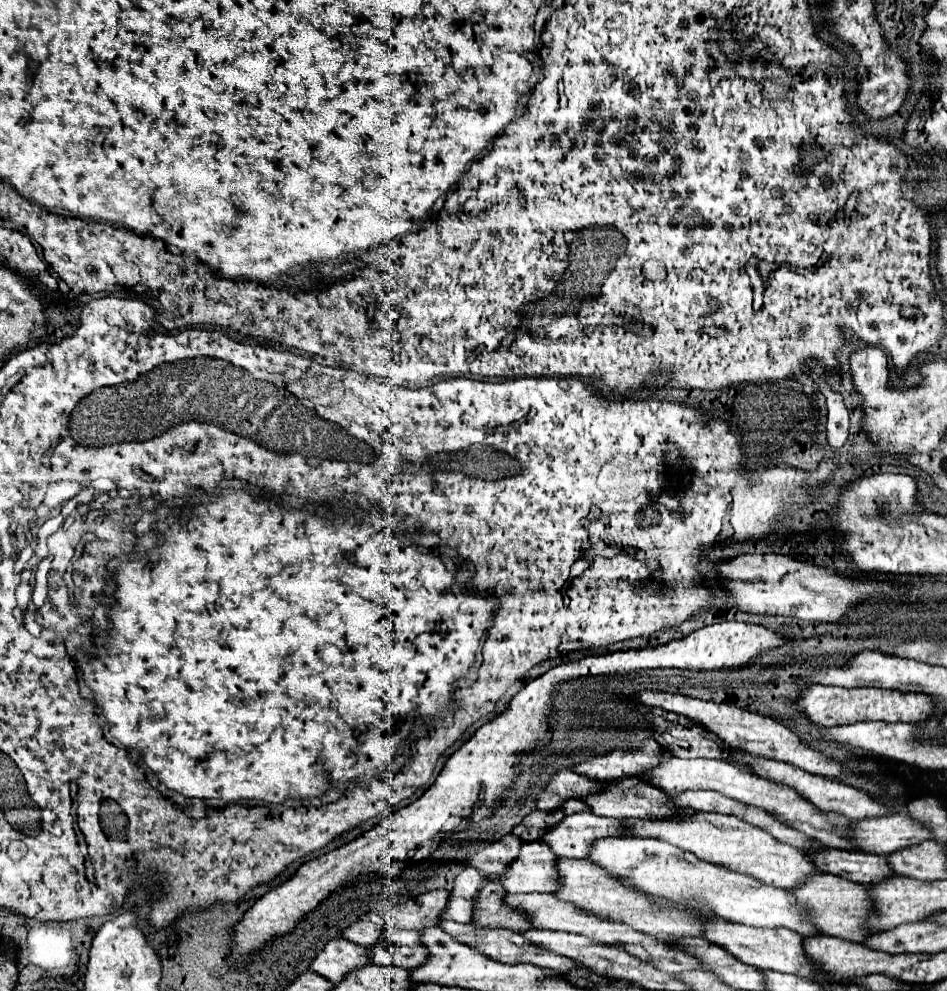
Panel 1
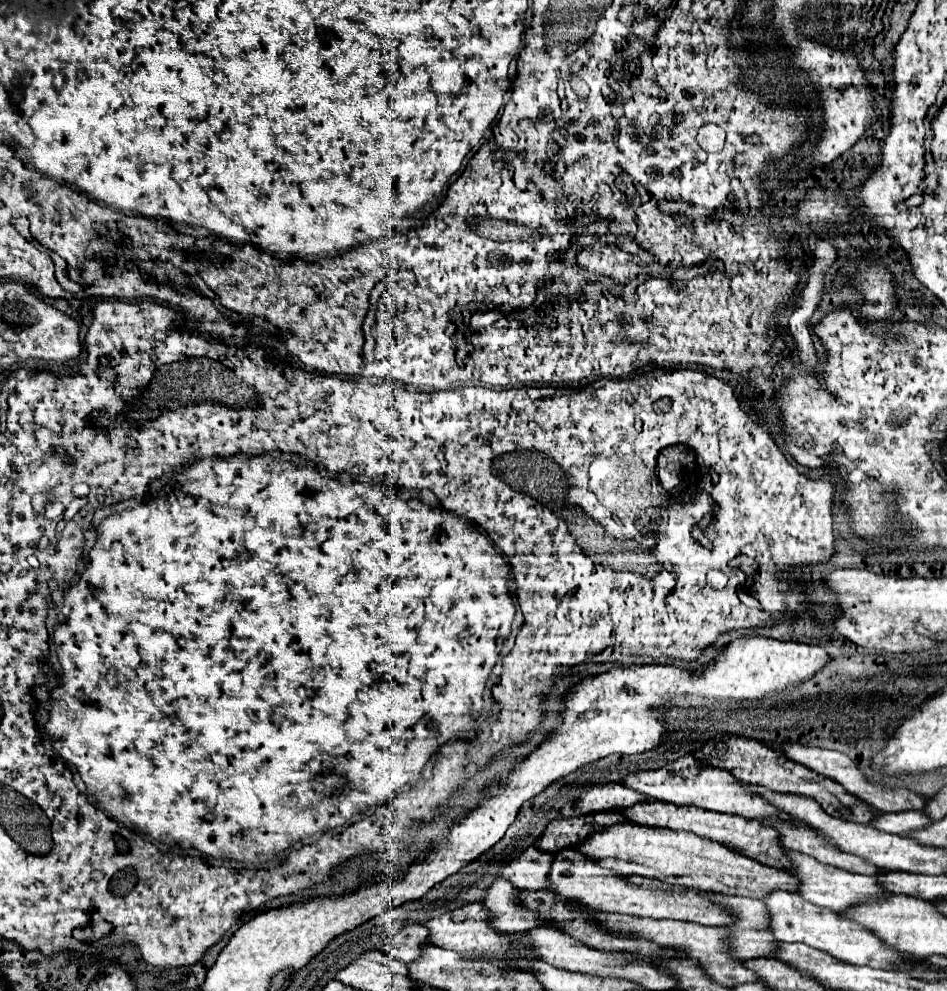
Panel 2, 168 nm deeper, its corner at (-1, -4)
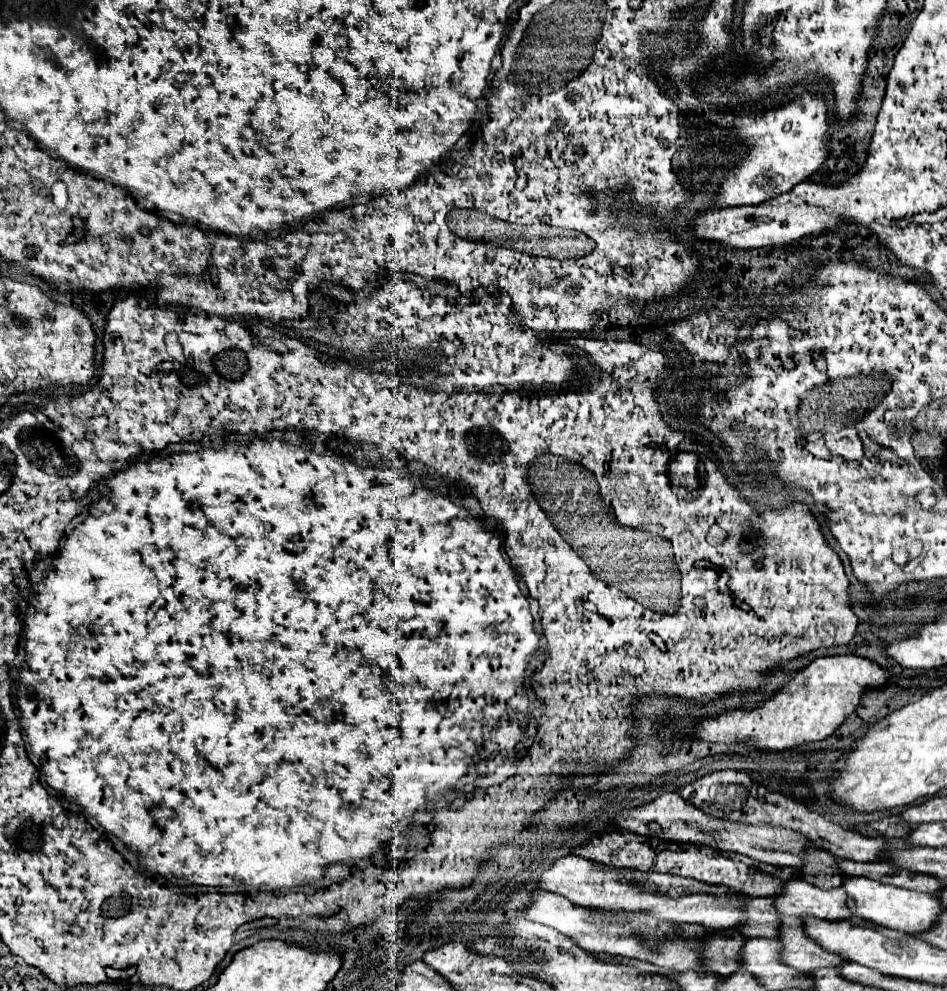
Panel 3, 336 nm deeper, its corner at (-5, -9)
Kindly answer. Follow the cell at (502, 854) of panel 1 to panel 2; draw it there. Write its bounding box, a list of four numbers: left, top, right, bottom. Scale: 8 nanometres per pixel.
[500,846,554,890]

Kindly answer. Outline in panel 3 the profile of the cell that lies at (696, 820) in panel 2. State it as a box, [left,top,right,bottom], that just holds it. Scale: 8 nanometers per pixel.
[802,847,844,889]

